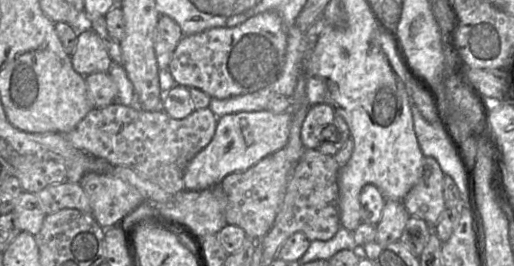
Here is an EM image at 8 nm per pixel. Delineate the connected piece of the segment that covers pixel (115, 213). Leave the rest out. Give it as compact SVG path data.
M89 172L79 184L89 197L93 216L103 228L118 226L126 216L147 202L134 186L104 173Z

